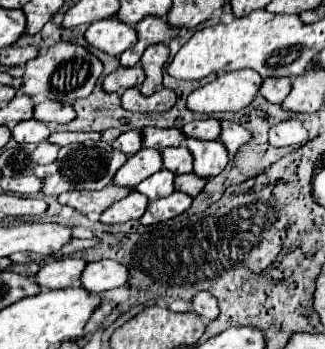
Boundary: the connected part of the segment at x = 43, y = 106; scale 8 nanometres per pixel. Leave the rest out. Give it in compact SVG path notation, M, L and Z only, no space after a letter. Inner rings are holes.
M43 101L35 105L35 115L37 121L43 123L69 123L75 119L75 111L71 105L61 105L57 101Z

